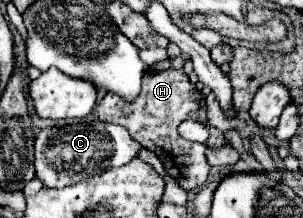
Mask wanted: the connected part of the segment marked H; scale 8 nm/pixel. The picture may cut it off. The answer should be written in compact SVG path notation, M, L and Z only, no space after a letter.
M148 69L142 79L142 91L136 97L136 101L124 103L120 95L106 95L102 103L96 105L94 111L100 121L126 127L132 139L136 139L142 147L156 153L156 157L164 163L166 173L172 179L176 179L176 183L184 191L202 187L206 183L210 173L210 165L204 155L206 145L186 141L176 131L184 119L196 119L206 123L206 99L182 69L168 69L168 71Z

